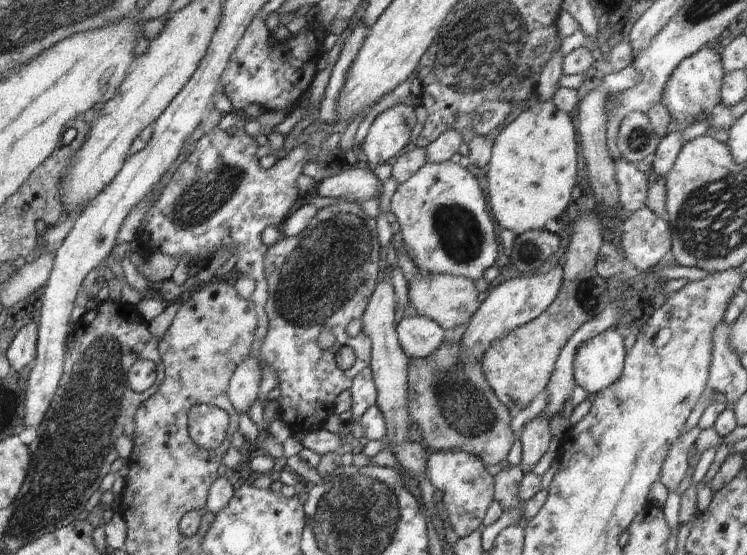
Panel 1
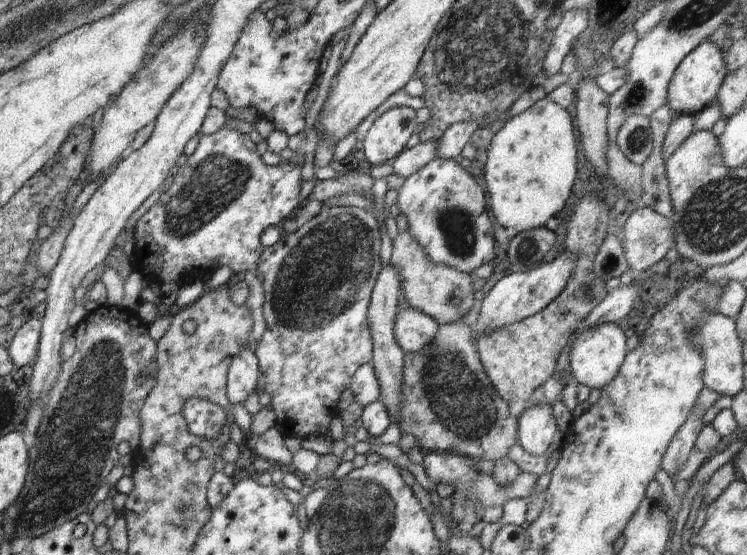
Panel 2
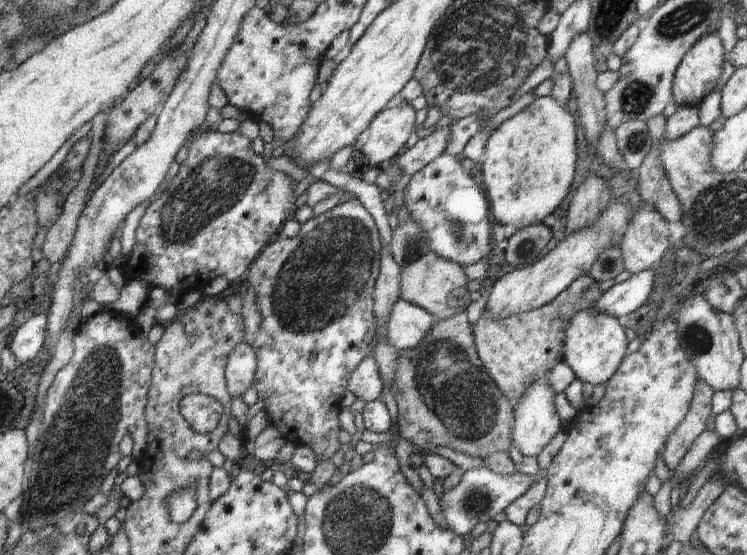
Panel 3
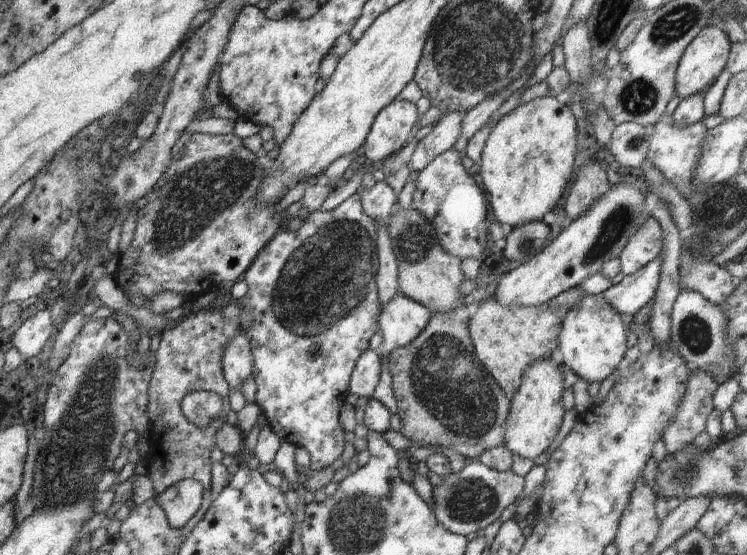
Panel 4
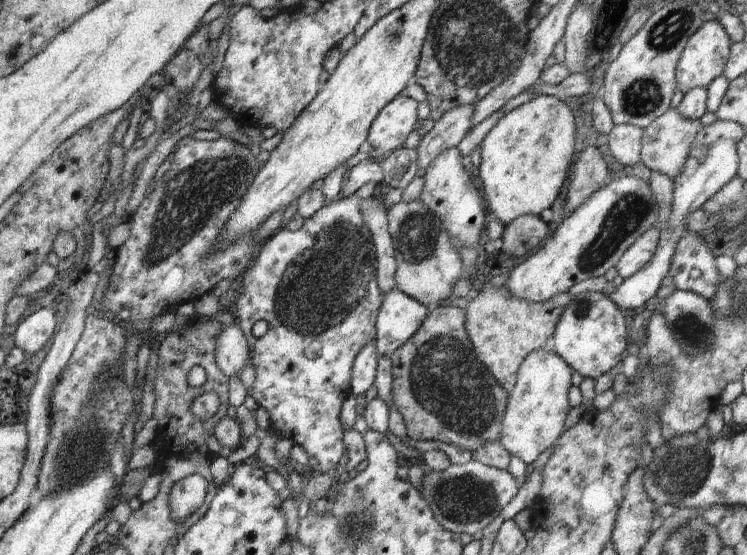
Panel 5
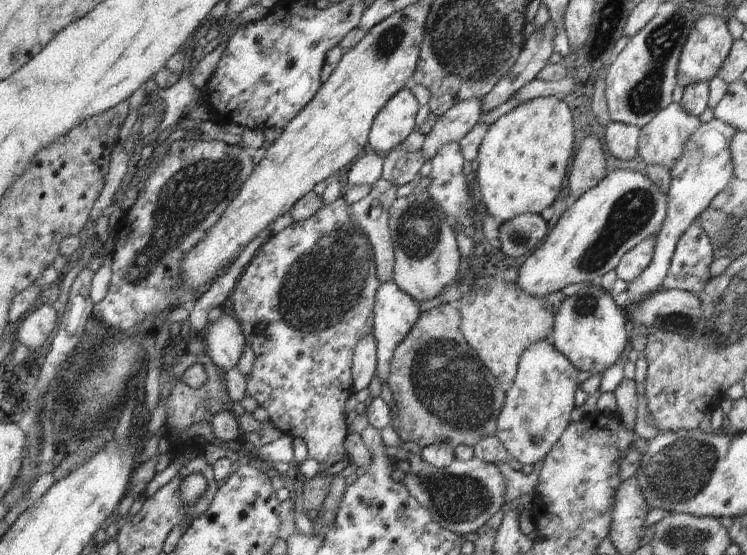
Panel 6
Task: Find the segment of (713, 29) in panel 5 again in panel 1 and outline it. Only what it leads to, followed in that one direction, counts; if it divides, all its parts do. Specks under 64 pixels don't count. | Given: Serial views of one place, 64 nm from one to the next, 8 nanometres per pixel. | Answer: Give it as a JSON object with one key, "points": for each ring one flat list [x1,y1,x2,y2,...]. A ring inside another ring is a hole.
{"points":[[706,45,678,64,666,82,662,100,663,106,679,122,678,129,686,129,697,121,713,116,721,108,720,94,724,76,721,56]]}

